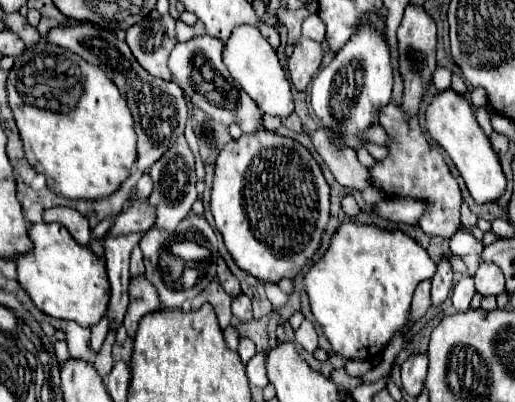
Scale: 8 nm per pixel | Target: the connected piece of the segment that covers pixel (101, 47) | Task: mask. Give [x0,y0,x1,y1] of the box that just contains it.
[46,24,188,174]

